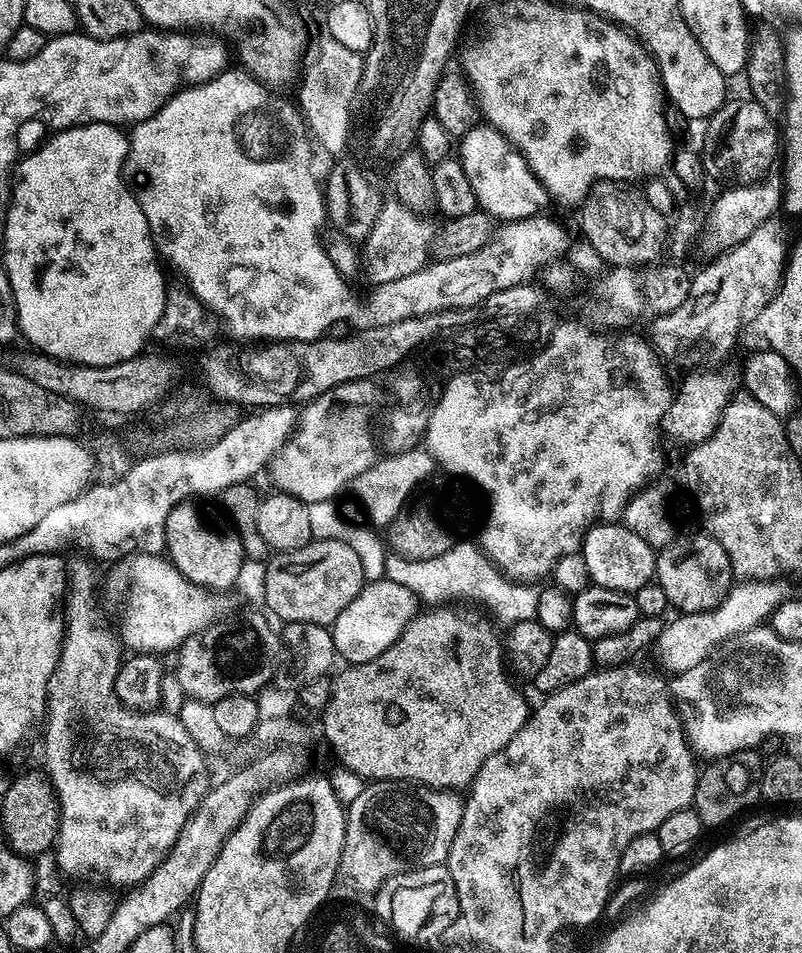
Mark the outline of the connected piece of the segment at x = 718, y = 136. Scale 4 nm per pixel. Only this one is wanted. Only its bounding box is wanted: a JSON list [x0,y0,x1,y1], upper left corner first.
[702,99,777,186]

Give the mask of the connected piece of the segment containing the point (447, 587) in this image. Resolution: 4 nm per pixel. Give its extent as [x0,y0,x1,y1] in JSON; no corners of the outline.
[385,543,540,622]

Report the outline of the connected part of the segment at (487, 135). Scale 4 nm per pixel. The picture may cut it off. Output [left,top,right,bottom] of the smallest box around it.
[458,122,550,221]

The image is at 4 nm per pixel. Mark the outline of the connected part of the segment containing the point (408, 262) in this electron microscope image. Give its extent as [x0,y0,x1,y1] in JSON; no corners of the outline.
[362,198,438,284]

